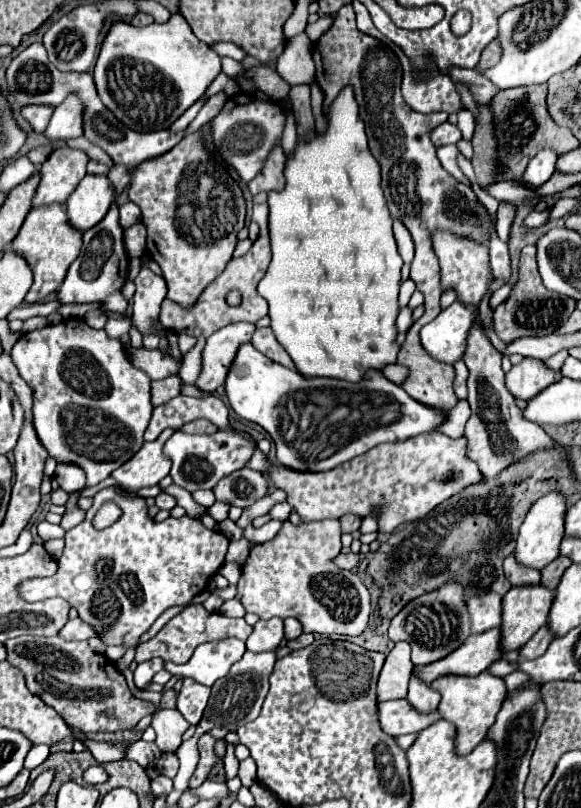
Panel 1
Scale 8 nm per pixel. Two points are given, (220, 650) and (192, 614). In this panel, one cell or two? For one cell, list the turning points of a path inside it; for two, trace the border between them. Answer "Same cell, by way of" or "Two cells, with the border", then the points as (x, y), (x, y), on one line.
Two cells, with the border (166, 661), (185, 664), (191, 659), (199, 645), (209, 641), (237, 638), (246, 642)

